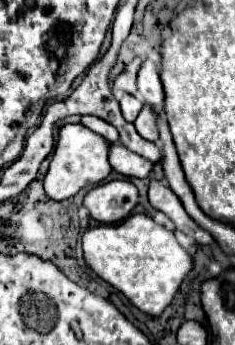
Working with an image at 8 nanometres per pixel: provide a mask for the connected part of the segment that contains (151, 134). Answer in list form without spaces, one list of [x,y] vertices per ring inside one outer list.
[[[145,105],[139,113],[139,117],[135,119],[135,127],[137,127],[137,133],[153,143],[159,141],[159,131],[157,131],[157,113],[153,107]]]

